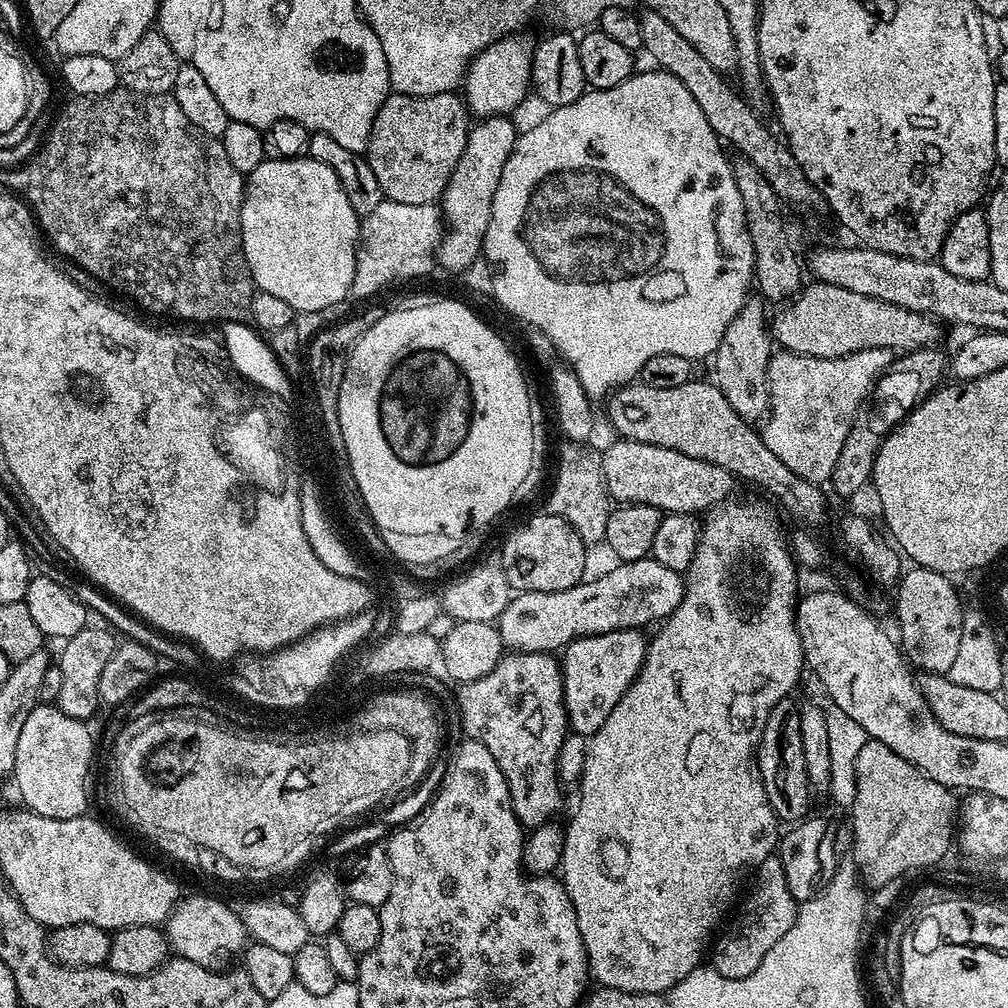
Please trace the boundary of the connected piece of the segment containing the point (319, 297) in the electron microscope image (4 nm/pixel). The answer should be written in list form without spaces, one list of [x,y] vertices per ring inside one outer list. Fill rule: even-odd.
[[[311,158],[265,160],[247,173],[240,211],[242,246],[252,280],[259,291],[283,298],[297,314],[324,312],[349,298],[354,282],[356,246],[360,242],[361,217],[356,215],[338,174]]]

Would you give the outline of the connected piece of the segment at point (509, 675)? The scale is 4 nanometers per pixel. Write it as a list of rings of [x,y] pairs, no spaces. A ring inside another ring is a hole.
[[[512,652],[511,654],[505,654],[501,656],[500,661],[494,666],[494,670],[490,670],[490,674],[486,674],[469,684],[459,685],[458,691],[460,693],[456,696],[456,704],[460,707],[460,724],[464,727],[463,735],[469,740],[482,742],[482,746],[486,746],[486,750],[490,750],[490,754],[494,754],[494,762],[498,762],[498,770],[502,770],[502,774],[506,778],[506,786],[510,790],[510,798],[512,799],[512,809],[518,818],[518,822],[528,830],[549,823],[555,817],[552,815],[560,808],[560,788],[562,788],[562,781],[557,775],[557,764],[564,738],[570,732],[568,715],[564,709],[564,683],[562,682],[562,674],[560,673],[560,660],[555,655],[547,652]]]

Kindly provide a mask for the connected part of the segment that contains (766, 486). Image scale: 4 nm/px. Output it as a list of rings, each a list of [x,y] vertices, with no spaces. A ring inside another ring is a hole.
[[[693,378],[682,386],[673,386],[667,390],[654,390],[654,386],[633,382],[617,388],[607,397],[606,403],[608,420],[612,423],[617,437],[634,442],[646,442],[650,446],[666,446],[666,450],[678,450],[678,454],[690,454],[690,458],[702,458],[702,462],[722,466],[722,470],[729,472],[737,481],[745,480],[746,483],[753,484],[754,487],[769,492],[774,499],[780,500],[781,506],[800,523],[800,526],[812,526],[808,524],[823,522],[824,515],[828,512],[828,500],[823,492],[825,489],[794,474],[794,470],[790,470],[790,466],[786,466],[786,462],[782,462],[782,458],[778,458],[778,454],[774,454],[774,450],[770,450],[770,446],[764,444],[763,435],[757,429],[755,432],[752,429],[755,427],[749,421],[743,420],[734,410],[734,406],[730,406],[730,402],[726,402],[722,390],[718,390],[718,386],[711,379]]]

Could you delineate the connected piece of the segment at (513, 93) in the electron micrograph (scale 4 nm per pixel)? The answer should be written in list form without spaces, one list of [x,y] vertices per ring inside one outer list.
[[[520,34],[503,36],[468,61],[468,71],[462,81],[462,99],[473,117],[508,116],[530,96],[534,44],[522,37]]]

